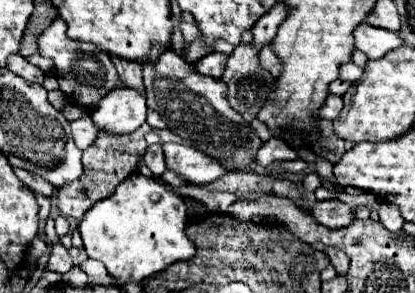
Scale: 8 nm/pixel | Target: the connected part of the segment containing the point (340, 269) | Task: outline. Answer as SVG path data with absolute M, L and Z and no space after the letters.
M325 247L325 253L327 253L327 257L331 259L331 263L333 263L333 267L337 269L337 273L347 273L347 269L349 269L349 257L347 257L341 249Z

